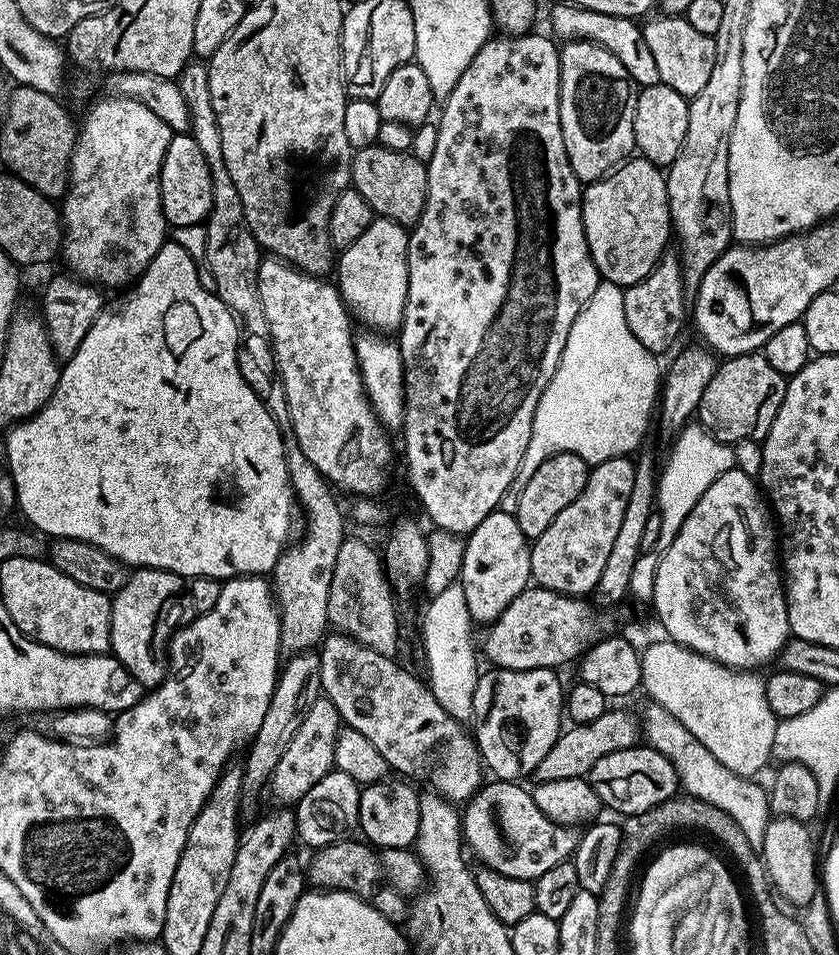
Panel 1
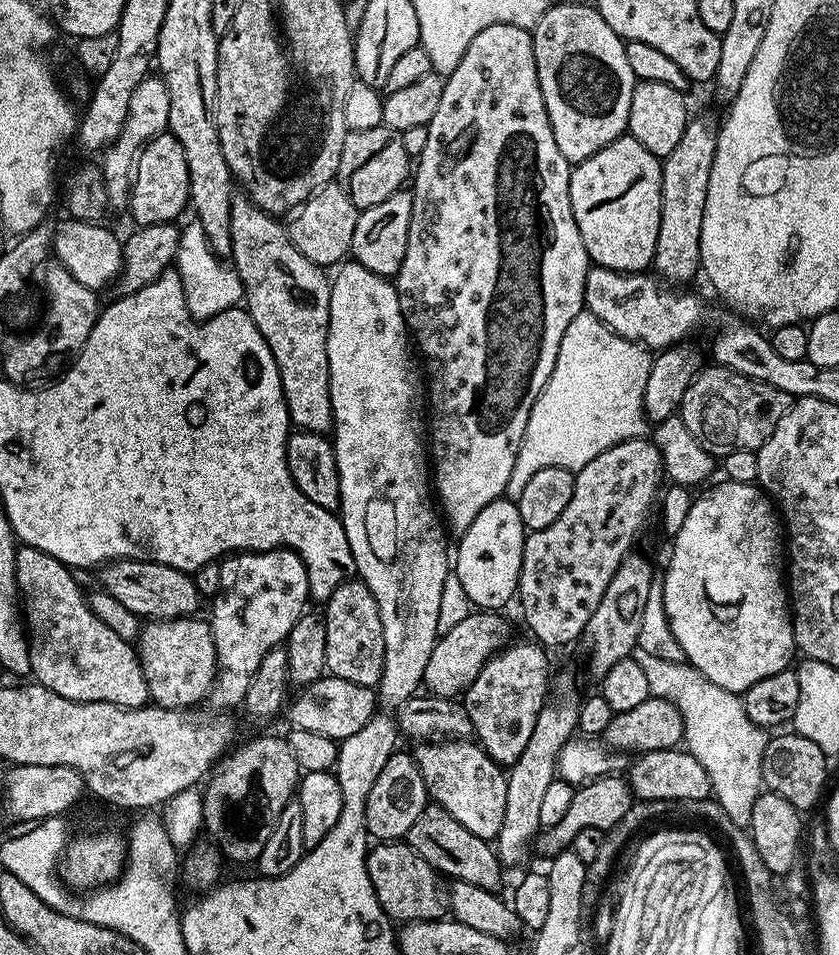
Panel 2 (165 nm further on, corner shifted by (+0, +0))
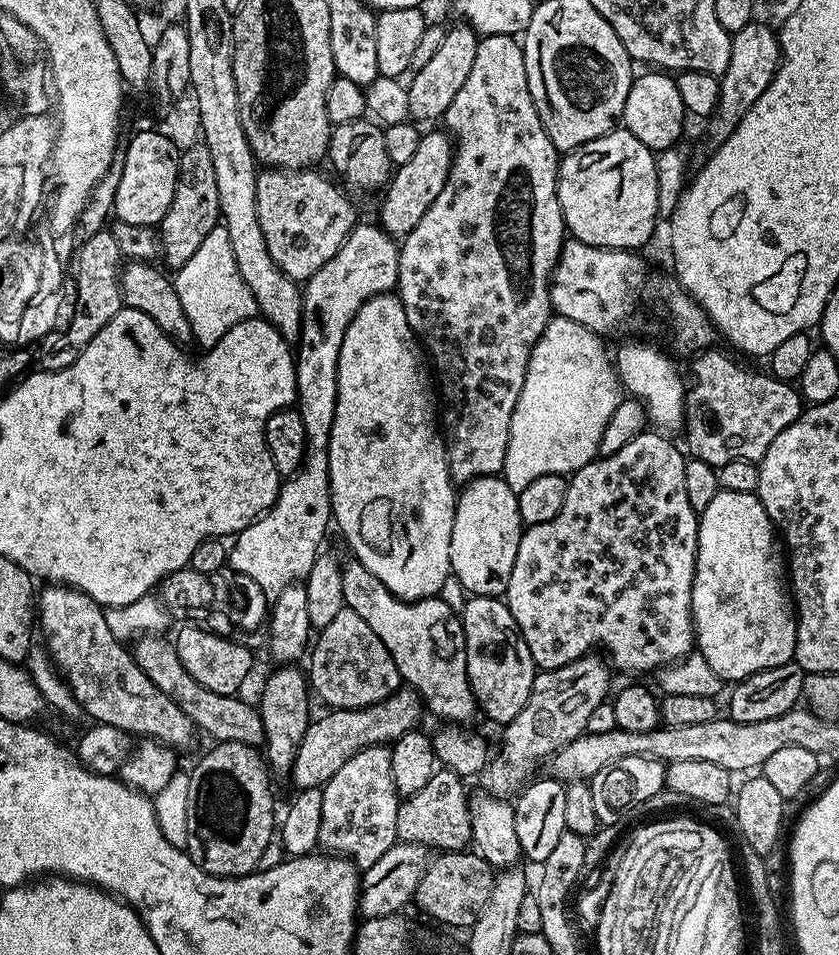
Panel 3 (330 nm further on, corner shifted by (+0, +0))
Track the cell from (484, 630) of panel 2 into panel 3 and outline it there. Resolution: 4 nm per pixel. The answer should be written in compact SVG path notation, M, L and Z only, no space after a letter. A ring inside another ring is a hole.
M407 686L401 687L382 702L372 704L369 708L341 708L325 711L325 716L320 716L317 720L315 717L309 723L306 734L302 738L302 746L298 746L298 754L290 773L290 779L296 783L297 789L320 788L327 784L331 776L338 774L338 770L342 770L342 766L362 749L391 745L402 734L413 731L419 725L416 723L420 720L420 712L422 713L420 695Z

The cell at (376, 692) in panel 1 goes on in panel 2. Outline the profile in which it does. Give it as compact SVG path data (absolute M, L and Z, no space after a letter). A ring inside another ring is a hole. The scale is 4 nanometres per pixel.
M448 738L443 742L420 742L415 745L415 748L414 759L418 767L420 767L422 782L426 786L429 797L431 797L435 803L442 805L455 820L462 822L462 826L466 826L466 830L470 830L470 834L478 834L478 838L489 842L495 841L498 830L502 830L502 817L506 814L506 786L508 785L508 777L502 771L501 765L491 760L489 756L485 754L484 749L480 747L479 743L473 742L468 738Z

